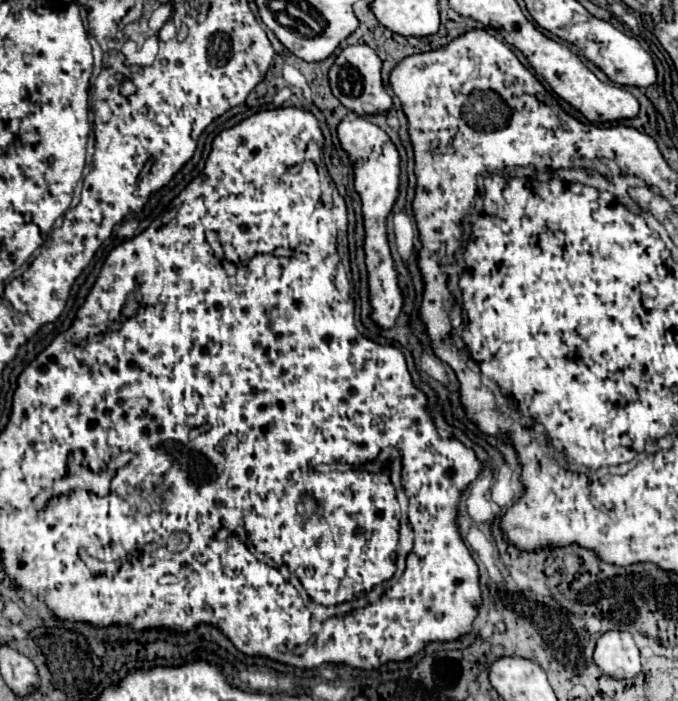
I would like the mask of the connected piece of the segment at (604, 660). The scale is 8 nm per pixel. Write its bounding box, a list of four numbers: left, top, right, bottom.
[594,630,642,678]

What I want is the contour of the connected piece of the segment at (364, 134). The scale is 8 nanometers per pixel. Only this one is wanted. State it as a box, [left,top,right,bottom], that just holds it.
[338,116,404,328]

